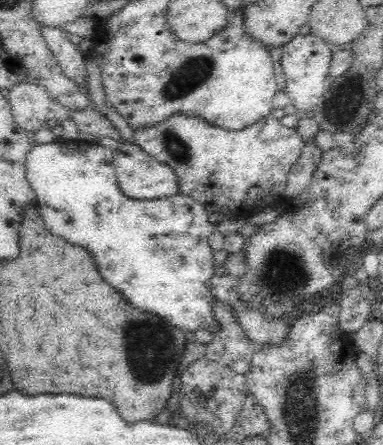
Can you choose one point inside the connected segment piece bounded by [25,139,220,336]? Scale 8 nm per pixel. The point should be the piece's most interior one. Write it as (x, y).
(156, 252)

